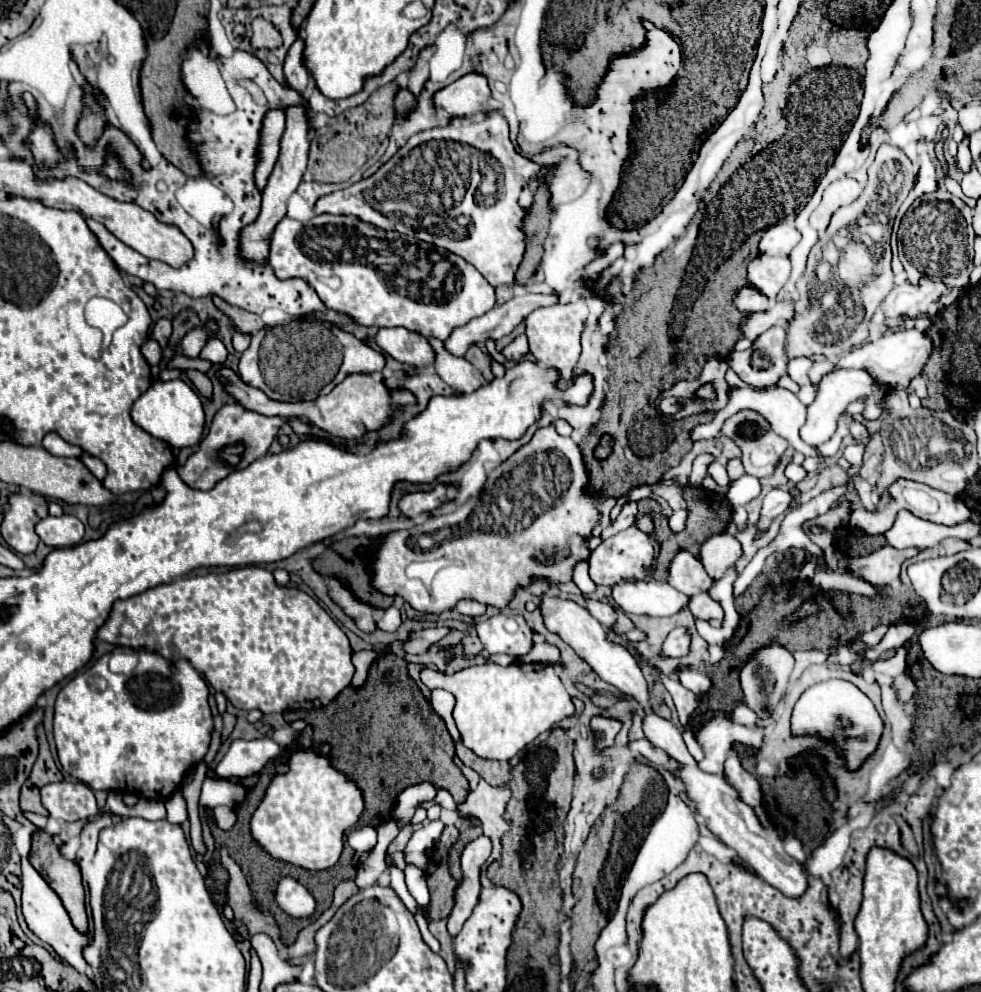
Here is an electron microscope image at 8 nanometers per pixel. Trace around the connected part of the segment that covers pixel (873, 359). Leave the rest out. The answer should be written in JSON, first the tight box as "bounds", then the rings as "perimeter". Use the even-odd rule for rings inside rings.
{"bounds":[834,330,930,388],"perimeter":[[[906,330],[906,332],[896,332],[892,336],[878,338],[870,344],[864,344],[856,350],[850,350],[836,362],[834,368],[864,368],[868,374],[874,374],[878,382],[886,382],[890,388],[906,388],[912,378],[916,378],[916,372],[922,372],[928,356],[930,356],[930,338],[926,338],[924,332],[920,330]]]}

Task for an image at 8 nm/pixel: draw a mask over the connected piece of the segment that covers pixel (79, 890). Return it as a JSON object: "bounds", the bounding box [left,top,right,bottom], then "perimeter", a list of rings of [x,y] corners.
{"bounds":[30,830,88,934],"perimeter":[[[38,830],[32,836],[32,850],[30,850],[30,864],[38,870],[38,874],[48,882],[48,886],[58,894],[62,900],[62,906],[66,908],[74,928],[82,934],[88,934],[88,916],[86,916],[86,906],[84,906],[84,888],[82,888],[82,878],[80,878],[80,868],[76,862],[64,860],[60,848],[52,842],[52,836],[46,834],[44,830]]]}

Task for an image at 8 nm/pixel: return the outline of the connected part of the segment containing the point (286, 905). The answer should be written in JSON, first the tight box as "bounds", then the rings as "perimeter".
{"bounds":[276,878,314,918],"perimeter":[[[284,878],[278,882],[276,902],[286,914],[294,918],[306,918],[314,912],[314,898],[302,884],[292,878]]]}

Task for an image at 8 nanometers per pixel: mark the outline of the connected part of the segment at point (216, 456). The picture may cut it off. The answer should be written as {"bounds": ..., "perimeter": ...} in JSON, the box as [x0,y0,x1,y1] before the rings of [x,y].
{"bounds":[178,404,290,490],"perimeter":[[[226,404],[216,414],[210,434],[200,442],[200,450],[188,458],[188,462],[178,470],[180,478],[190,486],[198,490],[210,490],[216,486],[216,482],[224,480],[228,474],[246,468],[254,460],[266,456],[272,440],[276,438],[282,424],[290,422],[288,418],[268,418],[258,412],[246,410],[240,404]]]}

